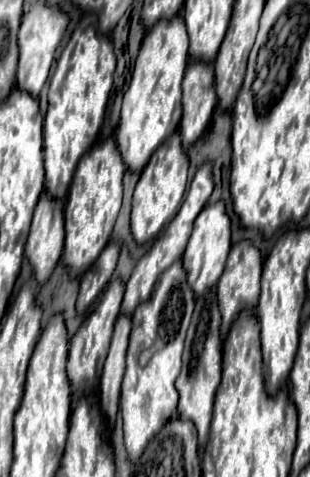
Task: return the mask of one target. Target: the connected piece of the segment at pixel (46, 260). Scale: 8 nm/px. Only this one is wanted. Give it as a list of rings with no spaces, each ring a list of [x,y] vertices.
[[[43,194],[35,208],[31,232],[25,244],[25,256],[31,262],[39,284],[47,282],[47,278],[53,274],[63,252],[63,240],[63,204],[53,202],[49,194]]]

